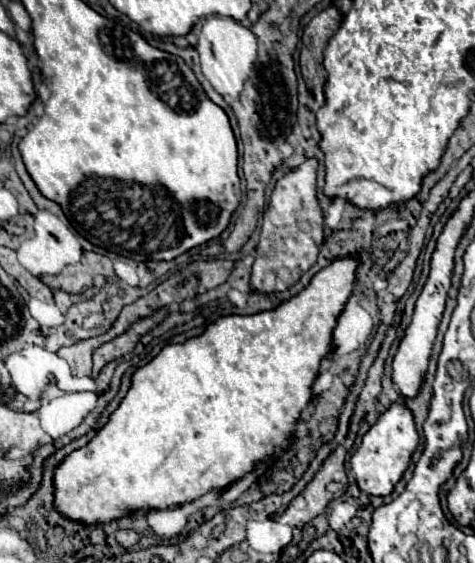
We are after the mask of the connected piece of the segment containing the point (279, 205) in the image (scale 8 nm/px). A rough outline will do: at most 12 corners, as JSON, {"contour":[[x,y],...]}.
{"contour":[[317,160],[275,184],[251,288],[287,290],[317,260]]}

